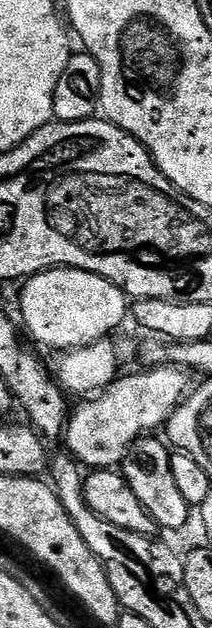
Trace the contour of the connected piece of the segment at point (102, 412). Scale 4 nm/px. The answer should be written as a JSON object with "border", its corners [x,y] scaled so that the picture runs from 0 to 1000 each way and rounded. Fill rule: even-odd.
{"border":[[[816,581],[675,588],[675,596],[561,600],[392,646],[344,648],[311,674],[307,715],[392,744],[514,748],[571,744],[613,709],[646,697],[745,688],[778,680],[887,626],[882,591]]]}

